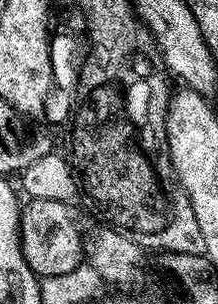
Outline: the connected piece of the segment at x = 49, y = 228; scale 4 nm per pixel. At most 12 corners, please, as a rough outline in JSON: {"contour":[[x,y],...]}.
{"contour":[[67,201],[20,212],[26,264],[41,279],[82,264],[85,235]]}

